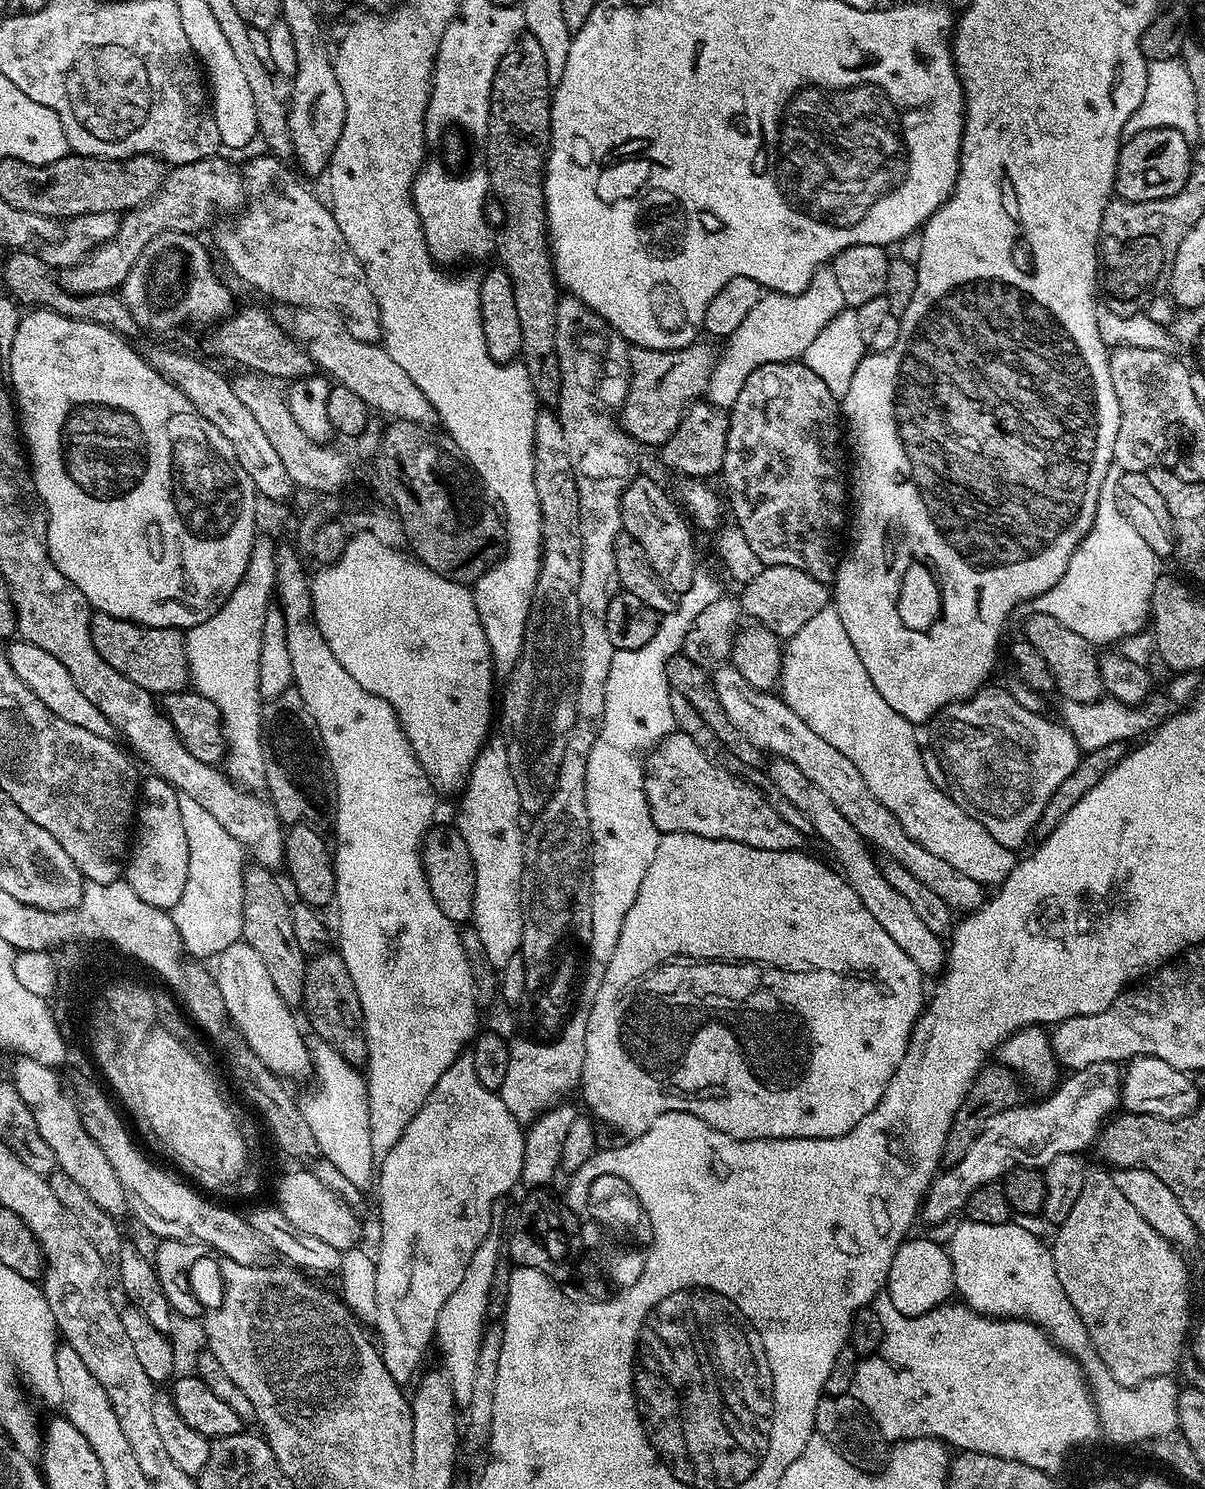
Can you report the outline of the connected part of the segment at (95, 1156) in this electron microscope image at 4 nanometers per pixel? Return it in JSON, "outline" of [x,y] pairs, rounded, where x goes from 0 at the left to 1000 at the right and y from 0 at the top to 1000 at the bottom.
{"outline":[[[17,709],[14,715],[10,717],[8,727],[18,735],[18,740],[25,744],[25,748],[28,749],[28,754],[32,756],[32,762],[38,766],[38,770],[41,776],[47,779],[49,786],[54,787],[85,813],[90,814],[94,817],[99,817],[99,814],[104,813],[103,800],[95,788],[95,783],[88,778],[88,775],[75,764],[73,760],[70,758],[70,754],[66,751],[66,745],[63,743],[61,737],[56,736],[50,731],[50,725],[47,718],[35,716],[35,713],[28,713],[25,711]]]}

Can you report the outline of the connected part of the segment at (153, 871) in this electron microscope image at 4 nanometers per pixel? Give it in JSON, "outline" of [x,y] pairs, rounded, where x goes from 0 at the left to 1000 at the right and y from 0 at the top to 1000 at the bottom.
{"outline":[[[129,520],[124,520],[124,524],[119,525],[115,532],[115,545],[111,548],[111,563],[108,567],[108,574],[105,578],[105,592],[118,606],[124,606],[124,608],[141,611],[148,606],[151,596],[151,578],[146,574],[150,574],[153,565],[151,559],[151,544],[148,544],[147,531],[144,527],[138,525]]]}

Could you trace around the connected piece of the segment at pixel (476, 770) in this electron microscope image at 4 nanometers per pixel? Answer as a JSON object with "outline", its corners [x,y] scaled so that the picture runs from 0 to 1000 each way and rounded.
{"outline":[[[412,498],[409,502],[405,501],[399,504],[382,536],[382,546],[377,551],[377,555],[383,560],[393,582],[393,611],[390,621],[395,624],[397,630],[400,630],[403,643],[407,643],[408,648],[414,651],[420,649],[420,646],[423,646],[423,643],[430,641],[435,627],[435,610],[432,608],[430,598],[433,595],[437,561],[433,553],[432,556],[433,546],[430,539],[430,528],[427,528],[427,522],[422,516],[422,504],[418,503],[417,499]]]}

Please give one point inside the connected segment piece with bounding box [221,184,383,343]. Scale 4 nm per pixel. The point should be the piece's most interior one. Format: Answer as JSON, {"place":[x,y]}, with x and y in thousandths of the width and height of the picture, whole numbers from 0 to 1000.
{"place":[257,178]}

